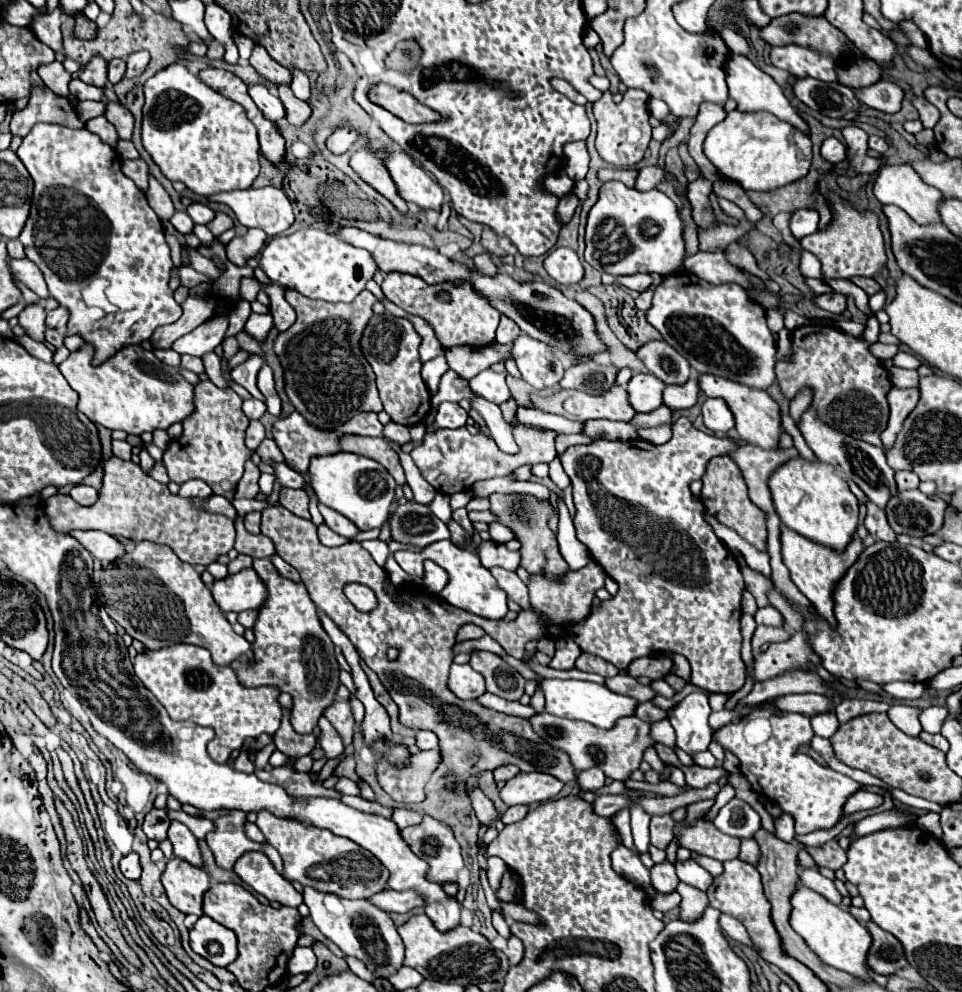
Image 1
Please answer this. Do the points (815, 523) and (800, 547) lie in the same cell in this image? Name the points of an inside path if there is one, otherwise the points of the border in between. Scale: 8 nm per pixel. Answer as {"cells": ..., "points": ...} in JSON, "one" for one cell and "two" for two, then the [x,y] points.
{"cells":"two","points":[[782,525],[795,530],[798,534],[802,534],[803,537],[806,536],[806,538],[814,540],[814,542],[819,542],[824,546],[833,548]]}

